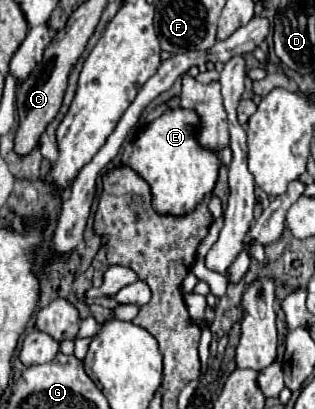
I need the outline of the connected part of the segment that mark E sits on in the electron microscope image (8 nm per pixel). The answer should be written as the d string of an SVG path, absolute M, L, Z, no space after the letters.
M173 108L163 112L151 124L147 124L145 130L133 142L133 150L127 164L143 180L149 182L153 206L159 214L185 216L213 192L221 160L215 150L209 150L199 144L199 126L201 118L197 116L197 112Z

